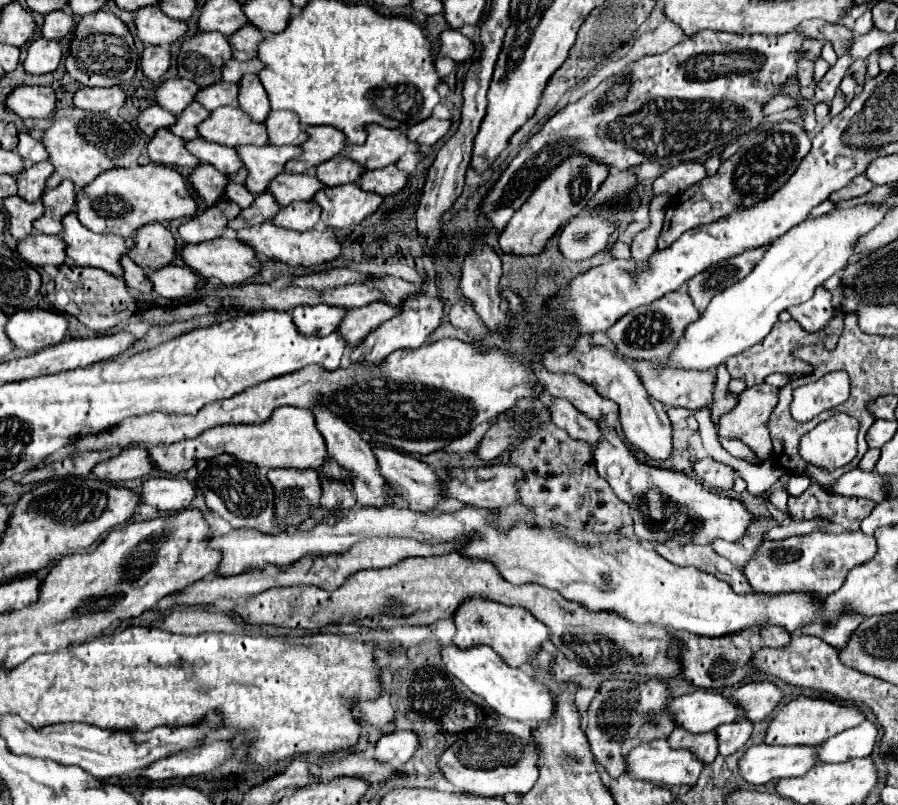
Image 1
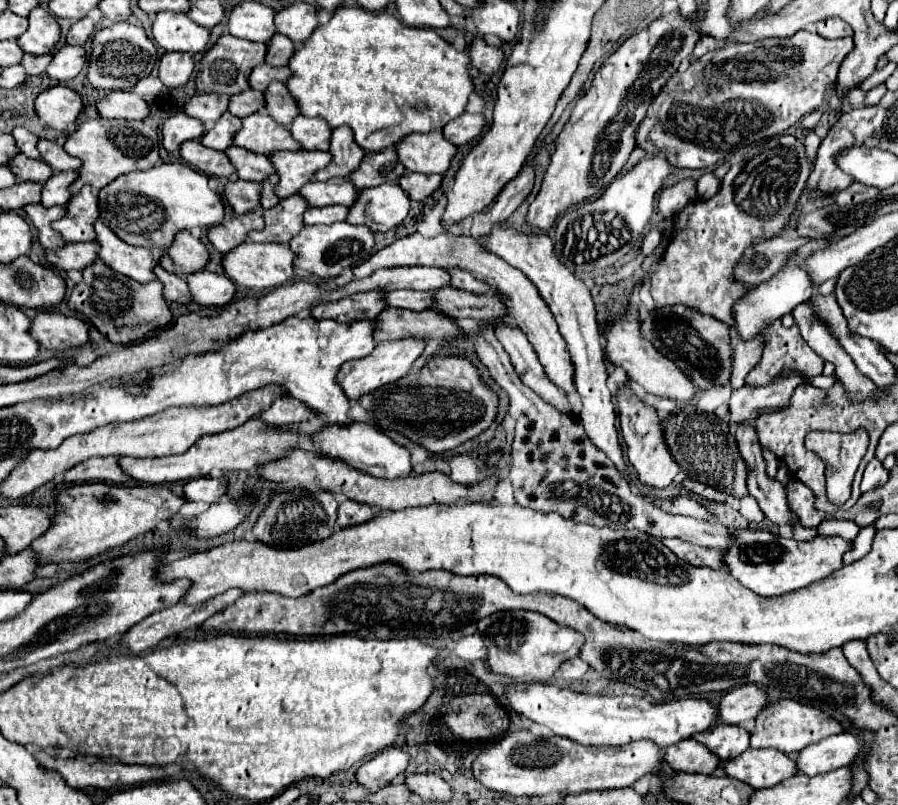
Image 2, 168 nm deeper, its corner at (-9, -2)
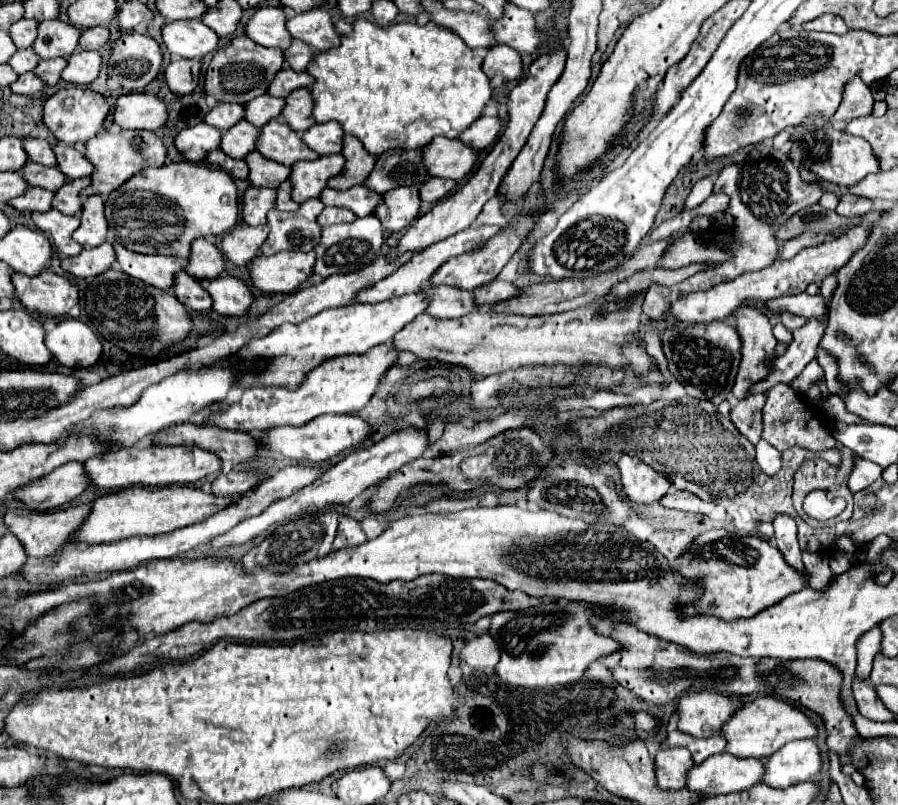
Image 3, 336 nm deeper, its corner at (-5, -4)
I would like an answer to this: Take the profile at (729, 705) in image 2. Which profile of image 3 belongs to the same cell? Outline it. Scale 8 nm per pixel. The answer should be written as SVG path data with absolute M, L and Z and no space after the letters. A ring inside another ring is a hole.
M698 691L680 697L678 729L694 737L712 737L736 713L738 701L718 691Z

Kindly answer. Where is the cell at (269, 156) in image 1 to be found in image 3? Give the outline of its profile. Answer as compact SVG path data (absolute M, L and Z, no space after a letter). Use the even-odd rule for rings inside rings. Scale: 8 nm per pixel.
M340 153L336 155L324 155L314 161L298 161L292 165L290 183L292 183L292 199L296 203L302 203L306 199L318 197L320 191L326 187L326 179L340 173L344 167L344 157ZM304 195L304 197L294 197Z

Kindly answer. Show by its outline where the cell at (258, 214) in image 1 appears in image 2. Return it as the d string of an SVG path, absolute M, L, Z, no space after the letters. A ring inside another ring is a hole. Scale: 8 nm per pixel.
M292 195L288 199L282 199L276 207L264 211L266 227L262 231L248 233L250 241L256 243L290 243L294 235L304 227L304 211L308 209L308 203L304 203L304 197Z

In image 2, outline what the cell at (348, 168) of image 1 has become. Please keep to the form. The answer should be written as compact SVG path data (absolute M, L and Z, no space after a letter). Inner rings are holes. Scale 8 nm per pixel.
M386 149L386 151L378 151L372 155L366 155L360 169L356 169L350 175L352 185L356 185L360 191L364 187L378 187L382 183L396 183L396 179L400 179L400 175L404 175L406 169L404 165L398 161L396 149Z

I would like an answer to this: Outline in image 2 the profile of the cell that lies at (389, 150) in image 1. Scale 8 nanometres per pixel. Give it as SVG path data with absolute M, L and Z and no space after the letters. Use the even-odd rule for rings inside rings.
M442 131L408 135L396 147L400 163L414 173L446 173L458 147L452 145Z

